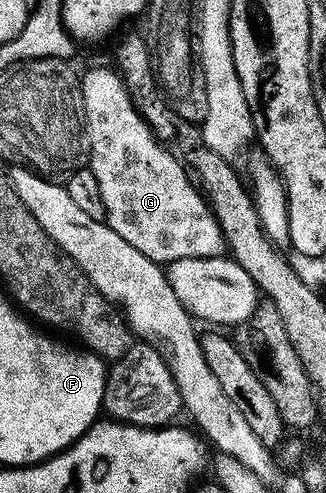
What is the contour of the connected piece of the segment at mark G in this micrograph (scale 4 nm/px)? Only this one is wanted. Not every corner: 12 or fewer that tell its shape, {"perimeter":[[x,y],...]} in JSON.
{"perimeter":[[112,66],[80,76],[104,222],[162,265],[225,255]]}

